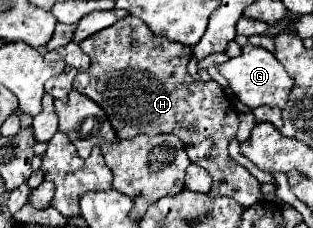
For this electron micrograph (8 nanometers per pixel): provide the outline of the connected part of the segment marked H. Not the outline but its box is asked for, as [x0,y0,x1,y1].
[73,16,263,208]

